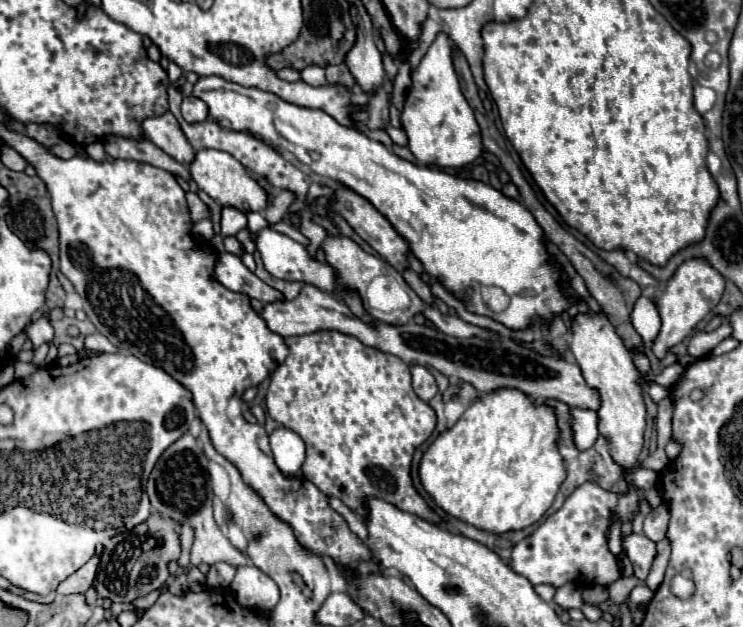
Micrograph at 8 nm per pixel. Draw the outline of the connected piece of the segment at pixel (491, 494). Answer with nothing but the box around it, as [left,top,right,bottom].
[419,389,565,533]

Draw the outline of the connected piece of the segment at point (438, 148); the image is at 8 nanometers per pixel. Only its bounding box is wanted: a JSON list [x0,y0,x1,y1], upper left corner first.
[401,31,483,169]

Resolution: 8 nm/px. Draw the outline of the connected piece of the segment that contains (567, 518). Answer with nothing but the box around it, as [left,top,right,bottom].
[511,483,637,587]

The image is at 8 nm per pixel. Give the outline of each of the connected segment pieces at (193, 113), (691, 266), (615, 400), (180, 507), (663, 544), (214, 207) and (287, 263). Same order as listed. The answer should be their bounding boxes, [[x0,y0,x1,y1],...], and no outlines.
[[181,97,207,123],[653,257,725,359],[571,309,657,491],[147,433,251,595],[645,539,671,591],[197,190,221,235],[255,229,335,293]]

